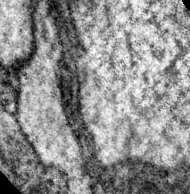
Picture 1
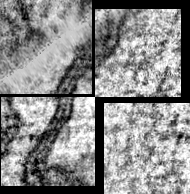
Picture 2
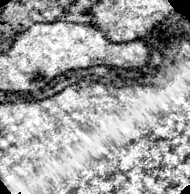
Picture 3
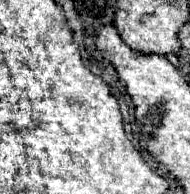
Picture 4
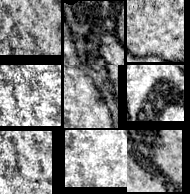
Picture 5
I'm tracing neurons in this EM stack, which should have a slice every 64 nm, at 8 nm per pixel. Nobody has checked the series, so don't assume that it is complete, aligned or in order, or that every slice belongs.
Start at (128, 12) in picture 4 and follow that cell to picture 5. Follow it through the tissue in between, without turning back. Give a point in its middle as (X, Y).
(151, 18)

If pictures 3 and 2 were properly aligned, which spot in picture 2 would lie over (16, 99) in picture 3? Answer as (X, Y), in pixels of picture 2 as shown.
(50, 141)

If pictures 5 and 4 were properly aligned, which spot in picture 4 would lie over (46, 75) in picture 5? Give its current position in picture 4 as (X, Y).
(48, 79)

